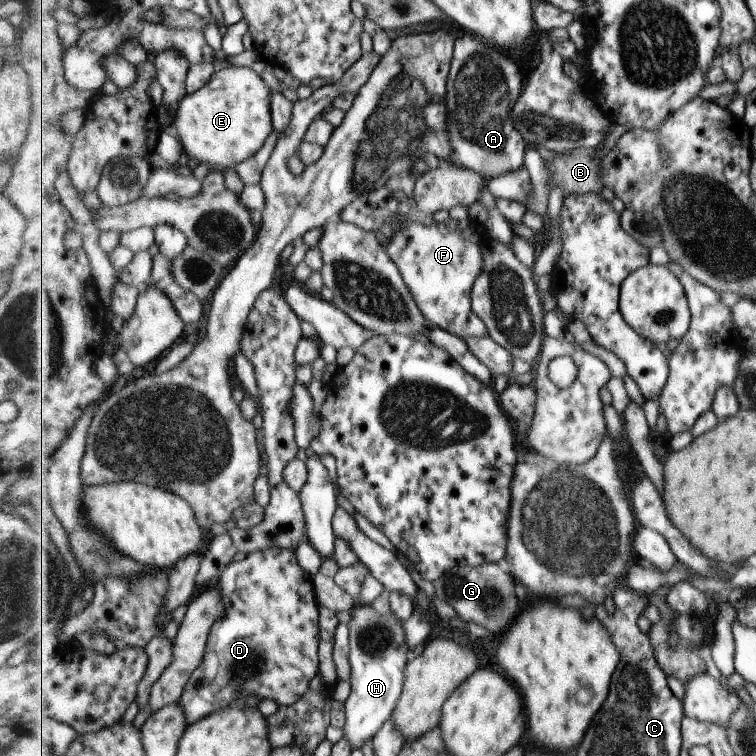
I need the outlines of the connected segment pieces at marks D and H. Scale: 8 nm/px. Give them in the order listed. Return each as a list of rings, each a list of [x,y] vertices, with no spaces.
[[[269,548],[269,550],[259,550],[255,553],[247,555],[247,558],[242,561],[233,561],[225,569],[223,576],[218,580],[217,584],[223,592],[223,600],[225,600],[225,616],[219,619],[214,627],[211,629],[210,639],[207,643],[206,656],[203,659],[202,664],[197,668],[197,671],[191,675],[190,682],[187,683],[186,691],[183,693],[180,700],[181,706],[185,708],[185,714],[187,714],[187,722],[189,725],[197,720],[209,716],[211,712],[219,712],[227,706],[231,706],[233,702],[237,702],[241,696],[243,696],[243,688],[251,688],[253,696],[259,696],[259,698],[273,698],[273,701],[278,705],[292,705],[298,702],[303,695],[306,694],[310,688],[311,681],[315,676],[320,674],[320,634],[321,628],[319,628],[321,604],[318,602],[314,586],[314,575],[307,572],[300,564],[297,558],[297,552],[295,550],[287,550],[287,548]]]
[[[357,602],[351,610],[353,620],[349,622],[351,633],[350,659],[352,691],[349,700],[345,703],[347,722],[345,725],[345,738],[351,742],[353,749],[361,750],[367,740],[383,728],[383,724],[392,718],[403,687],[406,683],[406,668],[408,665],[407,632],[404,621],[395,614],[379,614],[371,604]]]

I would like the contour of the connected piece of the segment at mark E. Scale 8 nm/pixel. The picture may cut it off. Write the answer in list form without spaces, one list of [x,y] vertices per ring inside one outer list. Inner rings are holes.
[[[230,64],[216,71],[201,90],[181,98],[172,129],[193,162],[205,162],[222,171],[255,156],[273,130],[271,89],[255,70]]]

